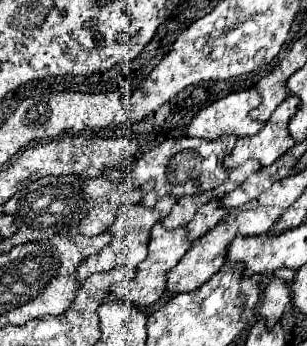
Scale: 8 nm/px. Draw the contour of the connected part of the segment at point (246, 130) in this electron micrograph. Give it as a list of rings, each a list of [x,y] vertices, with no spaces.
[[[253,88],[231,92],[203,108],[185,128],[183,136],[217,140],[225,134],[255,136],[265,122],[249,118],[249,112],[261,104],[261,94]]]

